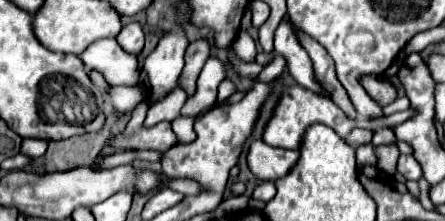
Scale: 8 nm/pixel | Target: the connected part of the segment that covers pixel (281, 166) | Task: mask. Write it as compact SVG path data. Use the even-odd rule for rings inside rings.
M252 140L248 150L248 168L260 180L276 180L284 176L298 160L298 150L274 148L262 140Z

